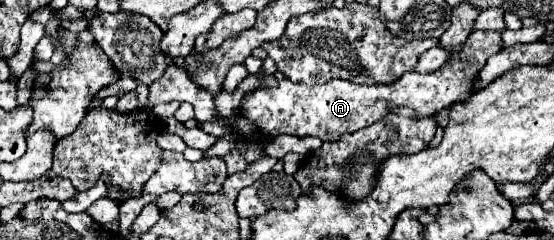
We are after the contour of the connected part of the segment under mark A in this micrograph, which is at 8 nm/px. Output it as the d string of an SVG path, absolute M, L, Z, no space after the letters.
M475 30L469 34L461 50L451 54L445 66L441 66L437 72L407 72L397 82L385 86L361 86L345 80L329 80L321 86L307 86L293 84L291 80L277 80L275 76L261 76L259 86L253 92L247 92L241 102L241 116L247 118L251 126L259 128L265 138L291 134L297 138L315 136L323 142L335 142L343 134L353 134L375 124L397 106L413 108L419 118L425 118L457 102L467 102L475 92L475 78L479 70L485 66L487 58L497 54L501 48L501 32Z

